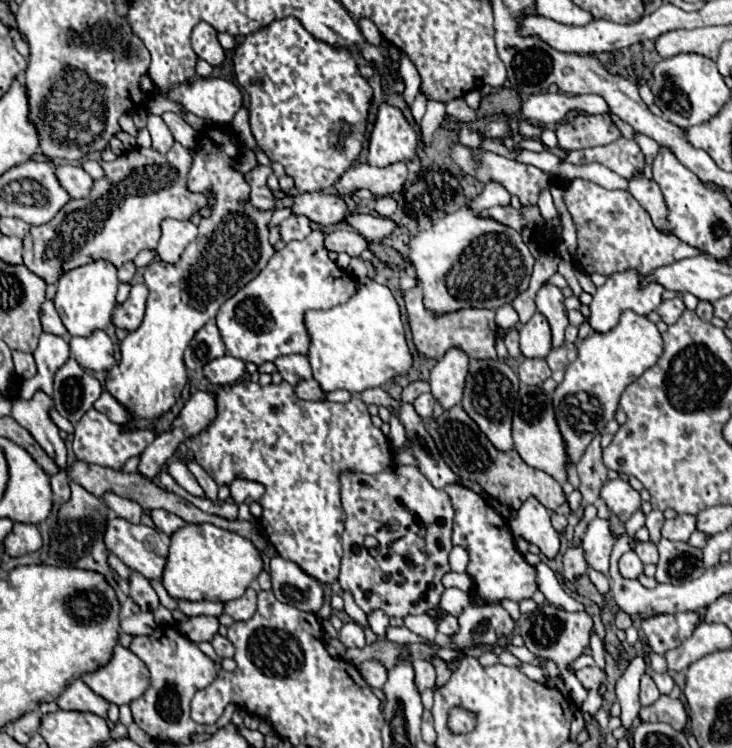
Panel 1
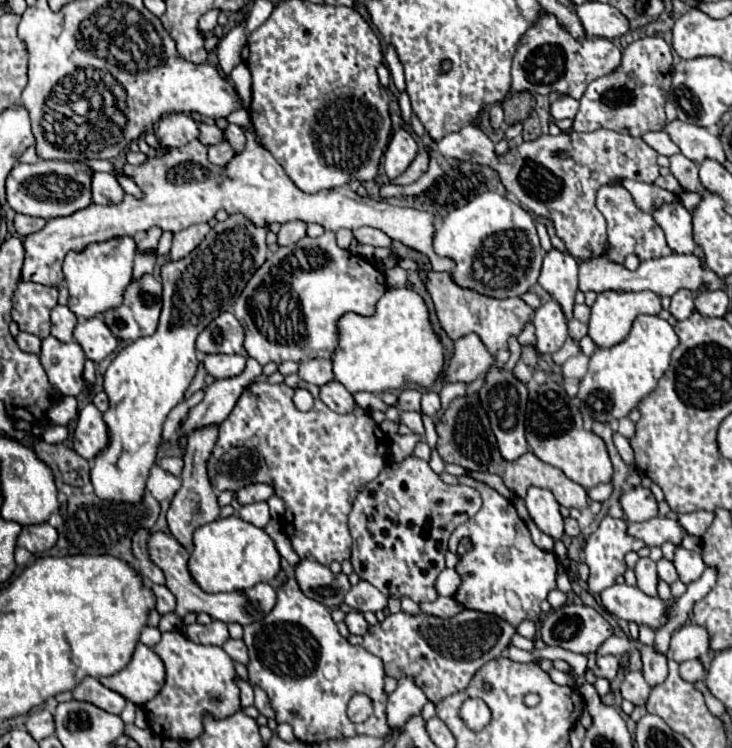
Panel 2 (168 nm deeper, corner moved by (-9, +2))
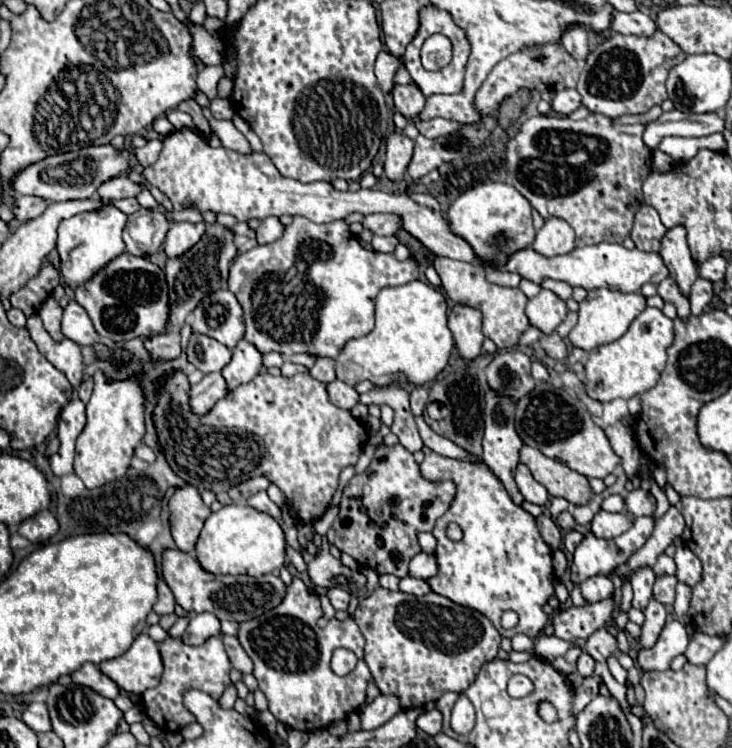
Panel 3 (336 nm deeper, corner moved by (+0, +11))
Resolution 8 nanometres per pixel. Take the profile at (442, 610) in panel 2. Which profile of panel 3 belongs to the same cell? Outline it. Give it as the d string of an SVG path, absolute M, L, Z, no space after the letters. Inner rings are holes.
M403 577L399 581L399 589L403 593L411 593L411 595L427 595L431 591L423 579L415 579L415 577Z

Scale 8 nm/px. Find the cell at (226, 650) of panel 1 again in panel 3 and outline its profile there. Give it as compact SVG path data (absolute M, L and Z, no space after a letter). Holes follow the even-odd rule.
M223 635L223 643L225 643L225 651L233 663L233 667L241 673L251 673L253 671L253 661L249 659L249 655L245 653L245 649L241 647L241 643L237 641L237 637L229 637Z

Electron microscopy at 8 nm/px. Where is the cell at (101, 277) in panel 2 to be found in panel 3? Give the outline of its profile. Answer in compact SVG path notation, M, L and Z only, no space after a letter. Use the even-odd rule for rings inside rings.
M103 205L101 209L89 213L77 213L59 223L57 229L57 251L61 257L61 275L69 287L77 287L91 279L95 271L105 267L111 259L125 251L125 243L121 239L127 215L121 213L113 205Z

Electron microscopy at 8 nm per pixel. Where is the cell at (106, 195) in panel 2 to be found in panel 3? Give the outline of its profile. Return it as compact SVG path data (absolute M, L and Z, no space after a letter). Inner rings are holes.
M115 177L99 187L99 197L101 199L125 199L125 197L137 197L141 191L139 183L133 183L127 177Z

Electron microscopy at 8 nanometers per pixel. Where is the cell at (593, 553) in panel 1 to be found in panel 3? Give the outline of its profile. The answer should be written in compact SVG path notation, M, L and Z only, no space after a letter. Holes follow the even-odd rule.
M637 517L633 521L633 525L629 527L629 531L625 531L623 535L617 537L617 541L613 539L597 539L593 533L585 535L585 539L577 545L575 553L573 553L573 565L571 565L571 581L573 585L579 585L581 581L593 577L593 575L609 575L613 569L617 569L619 565L623 565L639 547L643 547L643 543L649 539L651 531L653 531L655 519L651 517Z

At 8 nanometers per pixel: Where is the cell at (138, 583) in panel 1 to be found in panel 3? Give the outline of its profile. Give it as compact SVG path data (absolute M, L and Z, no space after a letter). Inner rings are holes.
M159 579L157 589L159 589L159 599L157 599L157 603L155 603L153 611L155 611L157 615L173 613L173 611L175 611L175 597L173 597L173 593L171 593L169 585L167 585L163 579Z

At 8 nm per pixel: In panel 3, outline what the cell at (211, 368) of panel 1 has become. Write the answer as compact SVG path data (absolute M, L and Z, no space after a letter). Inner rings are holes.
M193 333L187 345L187 359L203 373L221 371L231 361L231 351L213 337Z

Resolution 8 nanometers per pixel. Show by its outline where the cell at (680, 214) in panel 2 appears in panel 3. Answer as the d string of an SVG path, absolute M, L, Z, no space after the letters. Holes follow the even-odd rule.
M673 227L667 231L667 235L661 241L661 257L665 265L669 265L669 277L673 277L681 293L689 297L689 289L699 277L699 271L689 253L683 227Z

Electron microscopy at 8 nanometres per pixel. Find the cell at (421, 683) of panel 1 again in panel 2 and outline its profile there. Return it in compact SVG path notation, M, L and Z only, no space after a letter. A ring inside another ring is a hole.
M401 678L397 687L388 696L387 722L392 728L400 728L412 714L418 714L428 702L424 690L412 678Z

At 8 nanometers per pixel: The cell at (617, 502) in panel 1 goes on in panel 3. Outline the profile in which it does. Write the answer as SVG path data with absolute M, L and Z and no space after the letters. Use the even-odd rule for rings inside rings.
M633 489L631 493L627 493L625 503L627 503L627 511L635 517L641 517L641 515L651 517L655 511L655 499L651 497L649 491L643 491L643 489Z

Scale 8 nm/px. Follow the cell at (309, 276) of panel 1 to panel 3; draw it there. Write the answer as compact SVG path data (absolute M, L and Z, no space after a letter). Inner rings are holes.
M293 217L293 223L285 227L283 235L273 241L273 243L267 243L267 245L257 245L253 247L251 251L247 253L241 253L239 257L235 257L231 269L229 269L229 289L237 295L243 311L245 311L245 339L249 343L253 343L261 353L269 353L269 351L277 351L285 357L291 357L295 353L309 353L311 355L317 355L317 357L331 357L335 359L339 355L339 351L345 347L347 341L351 339L357 339L357 337L363 337L367 335L371 329L373 329L373 309L375 309L375 297L377 293L383 289L383 287L397 287L397 285L405 285L409 281L415 281L419 279L419 267L417 267L417 261L413 257L405 259L405 261L399 261L395 259L393 253L381 253L381 251L369 251L365 249L359 239L349 231L349 225L345 221L331 221L331 223L325 223L325 225L317 225L305 217Z

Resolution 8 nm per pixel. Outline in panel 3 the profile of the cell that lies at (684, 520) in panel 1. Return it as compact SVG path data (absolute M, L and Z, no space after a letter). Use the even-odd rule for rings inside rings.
M599 511L591 521L591 533L601 539L613 539L631 527L633 519L627 513L607 513Z

